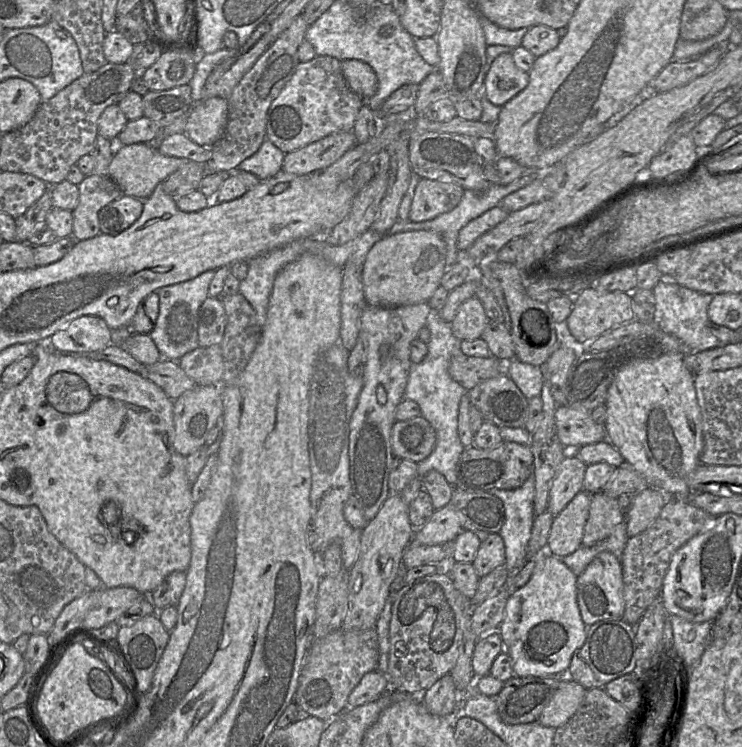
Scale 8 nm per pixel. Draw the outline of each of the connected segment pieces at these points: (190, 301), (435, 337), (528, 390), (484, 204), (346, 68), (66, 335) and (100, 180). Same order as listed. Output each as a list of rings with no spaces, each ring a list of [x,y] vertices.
[[[208,270],[191,280],[165,286],[156,291],[159,296],[159,314],[149,336],[161,353],[162,359],[178,361],[183,355],[199,347],[198,312],[208,297],[214,274],[214,270]]]
[[[431,309],[427,316],[426,327],[430,330],[431,337],[427,343],[428,353],[420,363],[412,363],[409,371],[407,385],[404,391],[404,399],[416,402],[421,409],[421,415],[432,425],[436,432],[436,446],[433,452],[424,460],[418,462],[418,477],[422,481],[423,476],[430,470],[441,473],[450,485],[456,485],[457,463],[464,451],[458,434],[458,414],[461,397],[468,392],[458,382],[453,380],[448,372],[450,360],[453,355],[461,351],[461,341],[452,331],[451,323],[445,321],[440,314],[440,310]]]
[[[516,357],[505,363],[505,372],[528,400],[540,396],[544,384],[541,366],[524,363]]]
[[[532,173],[530,175],[524,175],[523,177],[514,180],[509,185],[491,184],[490,187],[484,192],[477,192],[466,189],[464,190],[463,197],[459,204],[449,212],[440,214],[434,219],[426,220],[423,222],[397,220],[395,224],[391,227],[391,229],[387,232],[387,234],[396,234],[399,232],[407,232],[413,230],[429,230],[438,233],[446,243],[446,267],[450,268],[453,265],[453,245],[456,244],[459,231],[471,220],[498,206],[505,196],[530,185],[539,176],[540,173]]]
[[[357,59],[341,62],[343,76],[349,88],[365,100],[377,92],[378,80],[373,68]]]
[[[81,316],[56,331],[47,343],[60,353],[87,354],[111,344],[111,329],[97,316]]]
[[[88,175],[78,185],[79,199],[73,210],[72,237],[76,241],[87,240],[101,233],[99,211],[120,198],[123,193],[108,175]]]

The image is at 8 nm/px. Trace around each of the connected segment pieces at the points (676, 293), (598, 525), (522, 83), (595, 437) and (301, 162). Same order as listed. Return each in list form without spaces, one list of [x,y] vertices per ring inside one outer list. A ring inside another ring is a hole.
[[[662,278],[652,289],[655,297],[653,322],[664,332],[677,337],[689,352],[724,346],[710,331],[707,309],[713,295],[691,290],[669,278]]]
[[[601,491],[591,494],[589,517],[584,528],[582,546],[592,547],[606,539],[612,530],[625,521],[618,500]]]
[[[512,53],[495,58],[484,78],[485,95],[494,105],[503,107],[529,83],[529,73],[514,62]]]
[[[567,405],[557,407],[555,411],[557,435],[566,449],[578,449],[607,438],[604,425],[596,423],[590,413],[591,411]]]
[[[353,131],[332,133],[298,150],[286,153],[282,170],[284,172],[305,175],[321,171],[357,145]]]

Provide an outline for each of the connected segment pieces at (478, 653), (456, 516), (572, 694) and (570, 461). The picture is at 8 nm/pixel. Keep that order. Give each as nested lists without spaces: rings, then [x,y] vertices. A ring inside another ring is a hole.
[[[498,630],[486,633],[478,638],[472,656],[472,669],[476,676],[490,675],[490,669],[495,658],[506,652],[506,646]]]
[[[450,503],[435,510],[430,520],[416,529],[413,540],[423,545],[435,545],[454,541],[463,531],[460,512]]]
[[[565,676],[537,721],[555,729],[565,724],[576,713],[586,691],[579,683]]]
[[[568,453],[559,465],[552,480],[547,510],[558,515],[583,490],[583,481],[587,465],[574,453]]]

